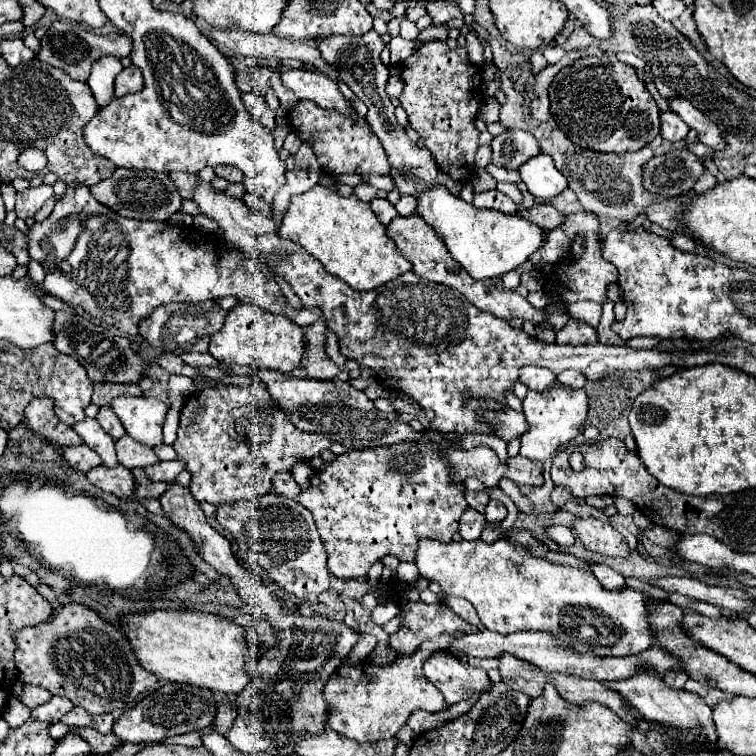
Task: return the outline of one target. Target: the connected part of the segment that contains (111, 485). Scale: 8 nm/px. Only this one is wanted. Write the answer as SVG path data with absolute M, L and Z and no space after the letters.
M100 466L100 468L92 468L86 476L96 488L110 492L110 494L124 498L124 500L134 500L136 482L134 482L134 476L128 468L124 468L124 466L116 466L116 468Z

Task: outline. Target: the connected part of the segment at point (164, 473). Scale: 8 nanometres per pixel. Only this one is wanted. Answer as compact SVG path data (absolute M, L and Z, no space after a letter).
M170 460L170 462L156 462L148 466L146 474L154 482L172 482L182 470L184 470L184 464L180 460Z

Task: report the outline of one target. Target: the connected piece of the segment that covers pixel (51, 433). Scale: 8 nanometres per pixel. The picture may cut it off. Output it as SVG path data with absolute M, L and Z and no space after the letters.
M34 398L26 408L26 422L28 426L38 432L46 442L52 442L56 446L74 446L82 444L82 438L74 432L72 426L64 424L54 414L54 400L52 398Z

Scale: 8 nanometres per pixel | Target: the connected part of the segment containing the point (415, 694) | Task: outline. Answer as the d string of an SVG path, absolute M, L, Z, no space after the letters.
M438 636L436 640L426 640L424 644L420 644L420 648L416 648L416 652L412 652L412 656L398 654L396 660L388 666L340 666L324 686L324 698L328 702L328 726L356 742L376 742L392 738L406 724L414 710L448 710L450 704L444 704L444 696L440 696L440 690L424 678L422 662L432 652L450 648L452 640L452 636Z

